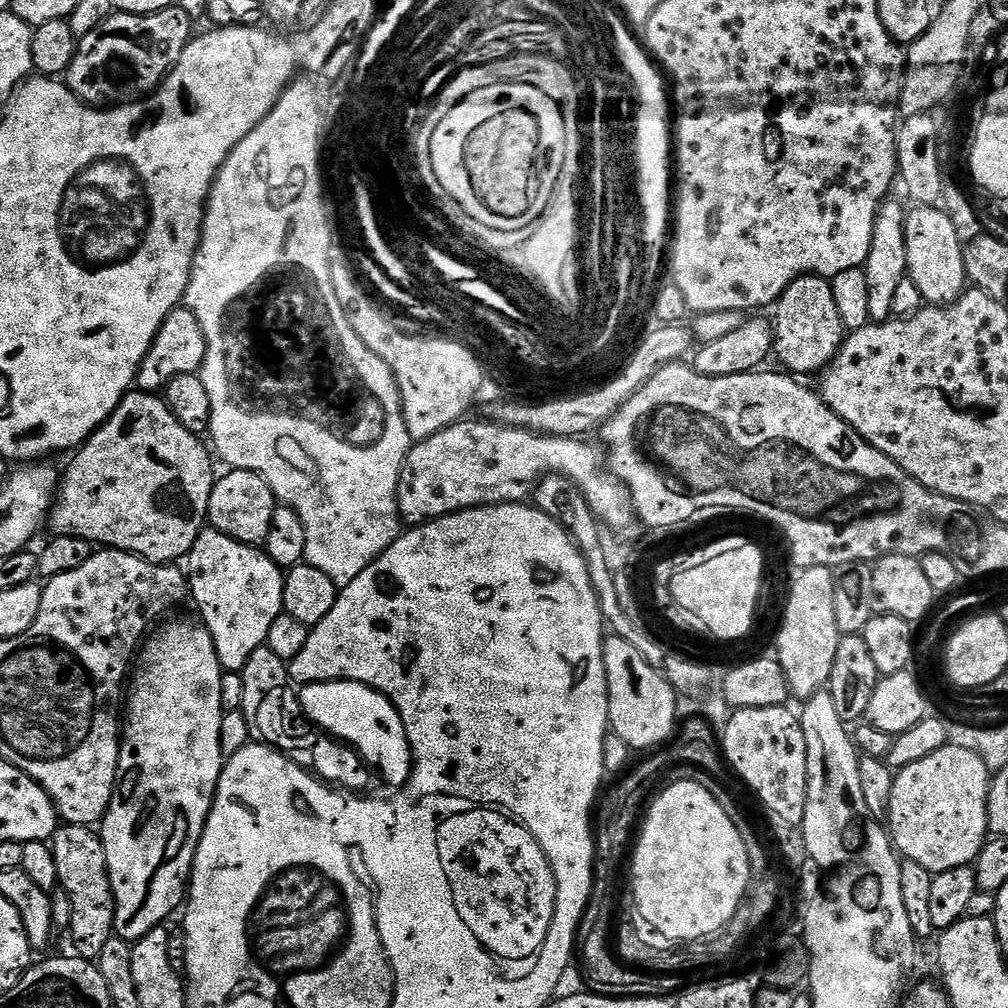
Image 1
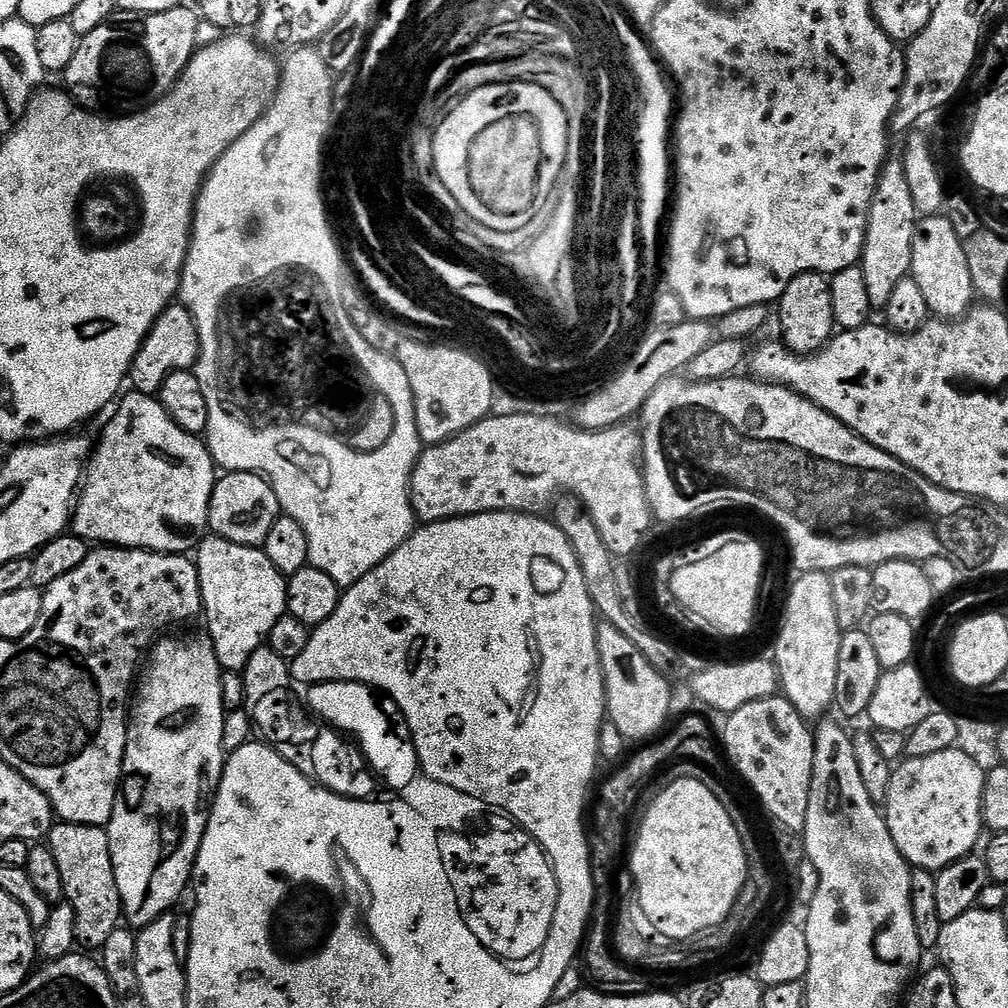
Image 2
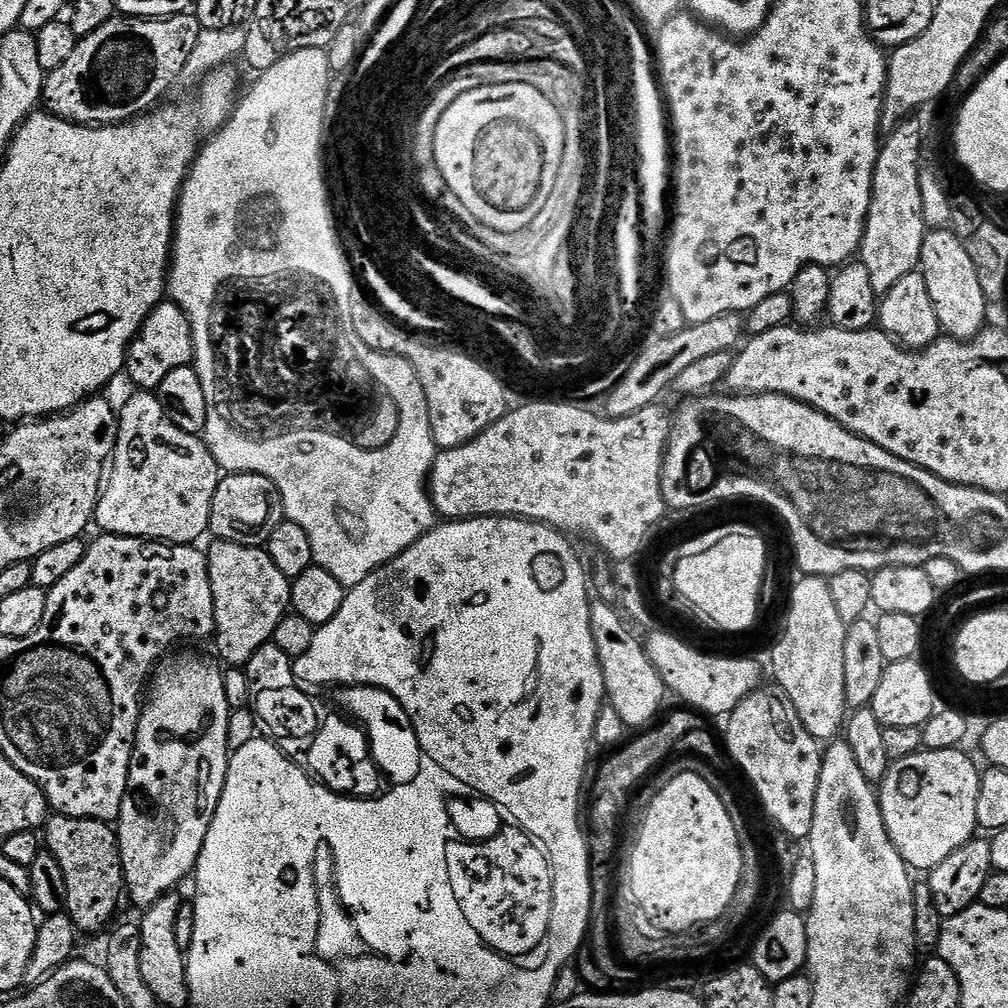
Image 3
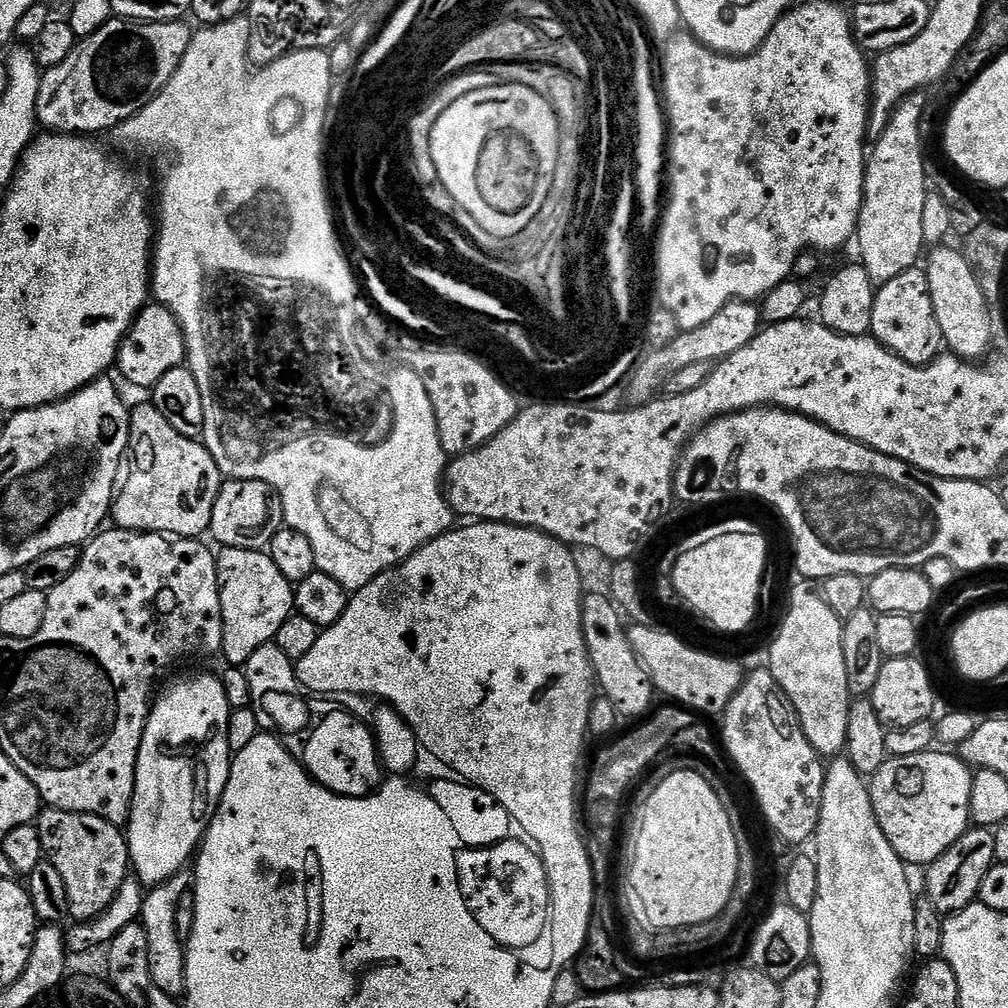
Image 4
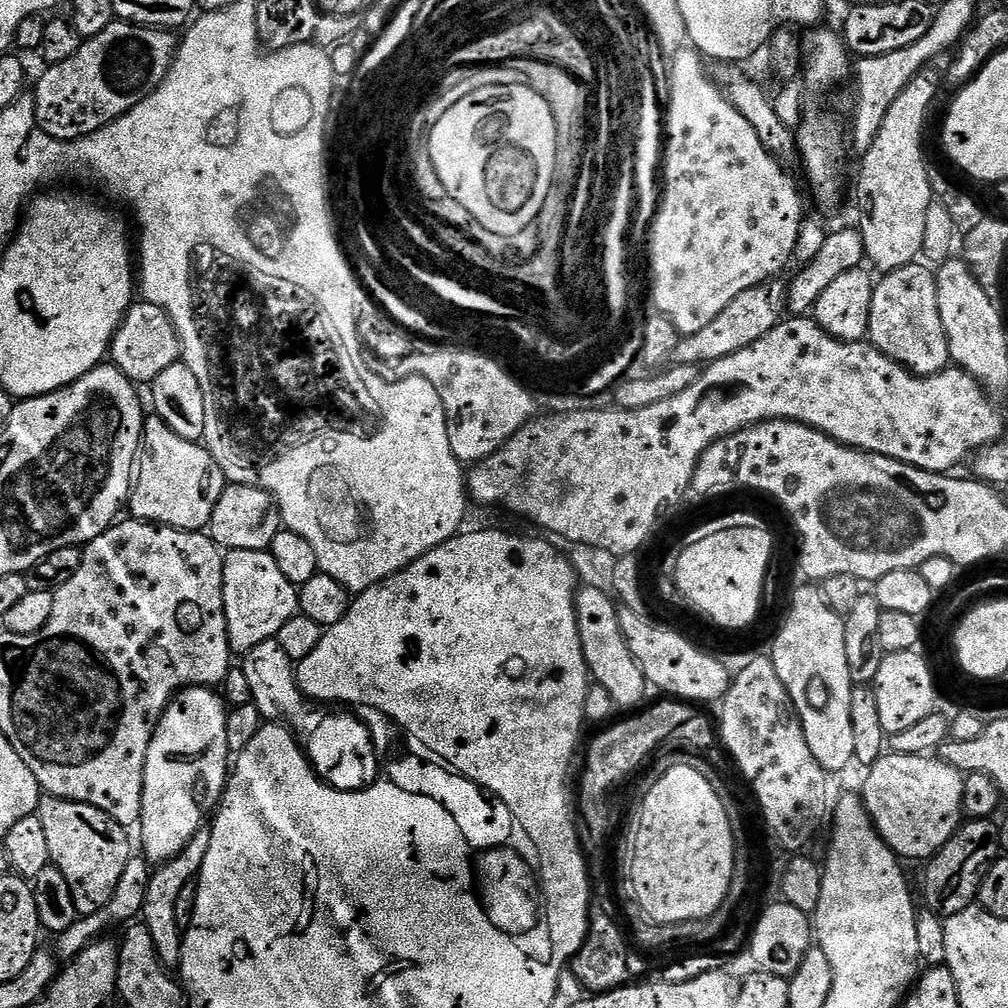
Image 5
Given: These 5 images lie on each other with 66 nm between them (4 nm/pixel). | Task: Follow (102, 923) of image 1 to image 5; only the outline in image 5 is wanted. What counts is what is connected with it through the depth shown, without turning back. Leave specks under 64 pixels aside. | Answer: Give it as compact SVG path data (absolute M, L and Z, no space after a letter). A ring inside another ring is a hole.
M45 795L40 801L38 815L46 833L50 863L62 870L66 882L70 882L77 917L94 914L110 902L128 860L134 855L128 841L129 829L94 806L57 796Z

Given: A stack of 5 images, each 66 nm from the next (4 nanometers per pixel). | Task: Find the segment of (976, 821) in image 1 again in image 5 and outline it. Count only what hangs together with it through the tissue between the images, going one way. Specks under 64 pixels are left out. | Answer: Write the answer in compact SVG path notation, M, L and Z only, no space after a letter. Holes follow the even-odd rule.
M884 754L867 769L862 799L876 833L897 857L927 861L961 827L964 776L935 755Z

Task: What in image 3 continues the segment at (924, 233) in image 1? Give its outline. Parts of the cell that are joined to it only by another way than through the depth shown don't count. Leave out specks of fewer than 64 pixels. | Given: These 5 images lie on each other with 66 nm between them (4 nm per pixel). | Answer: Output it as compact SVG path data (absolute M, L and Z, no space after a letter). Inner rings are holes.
M947 227L925 231L918 270L926 278L926 290L930 290L930 302L934 302L934 314L938 314L943 335L966 341L977 336L985 327L984 315L990 312L990 305L982 294L982 286L978 286L978 270L974 270L974 262L970 262L967 243L958 239Z

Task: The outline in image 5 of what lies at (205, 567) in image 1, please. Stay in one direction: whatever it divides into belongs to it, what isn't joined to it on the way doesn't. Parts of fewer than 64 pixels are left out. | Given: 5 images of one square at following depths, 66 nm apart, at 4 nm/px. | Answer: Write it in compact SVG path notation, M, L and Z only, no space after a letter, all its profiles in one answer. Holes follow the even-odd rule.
M238 550L229 551L224 558L224 585L222 586L222 598L224 599L224 609L226 610L226 622L228 623L228 641L233 653L243 654L254 650L267 640L275 640L278 630L290 622L292 616L297 615L300 607L300 597L297 585L291 584L278 570L278 562L274 562L271 551L265 550Z

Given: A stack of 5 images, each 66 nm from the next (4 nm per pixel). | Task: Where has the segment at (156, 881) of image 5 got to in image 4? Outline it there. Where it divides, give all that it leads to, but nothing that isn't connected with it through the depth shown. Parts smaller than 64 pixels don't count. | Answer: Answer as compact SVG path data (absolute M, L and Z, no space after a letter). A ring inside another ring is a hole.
M191 871L175 872L166 882L147 889L138 923L146 930L146 946L150 958L150 978L154 978L154 986L158 990L166 990L166 994L180 998L185 995L186 974L184 973L185 941L176 932L174 926L174 910L178 910L178 902L182 894L190 891L194 884Z

